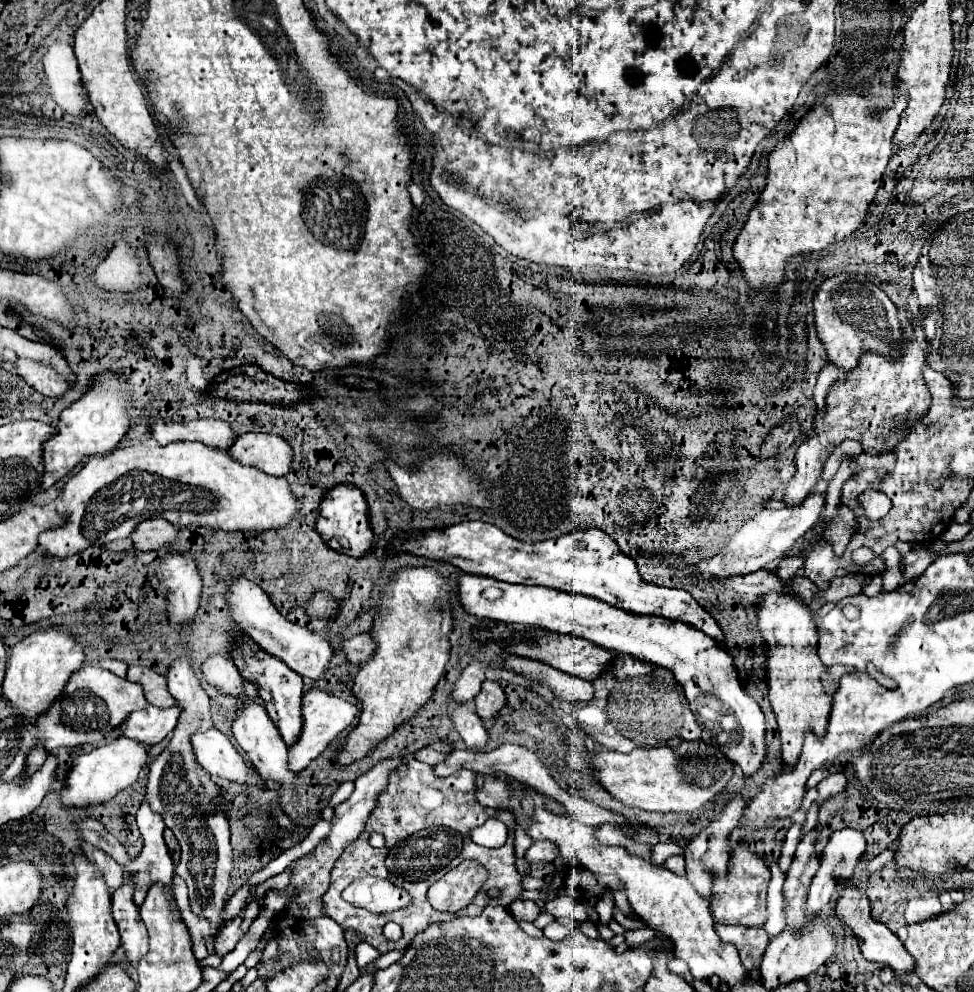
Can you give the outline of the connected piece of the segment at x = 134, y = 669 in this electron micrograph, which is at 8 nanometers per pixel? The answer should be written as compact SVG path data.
M128 666L128 674L126 678L130 682L138 682L144 688L146 700L158 708L170 708L172 704L176 704L176 700L170 696L168 688L166 688L166 678L158 672L154 672L152 668L146 666Z

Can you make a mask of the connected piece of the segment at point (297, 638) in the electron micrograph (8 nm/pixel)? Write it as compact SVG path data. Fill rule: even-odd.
M238 578L236 582L232 582L232 586L228 590L228 602L230 602L232 618L268 654L280 658L284 664L288 664L300 676L308 676L312 680L324 678L328 664L332 660L332 654L334 654L334 648L326 638L322 638L316 632L310 632L304 626L288 622L284 616L280 616L280 612L274 608L270 598L254 582L250 582L246 578Z

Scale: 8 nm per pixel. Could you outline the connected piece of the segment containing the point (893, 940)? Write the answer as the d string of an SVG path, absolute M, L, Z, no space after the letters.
M852 886L846 888L846 890L842 890L840 898L838 898L838 904L836 904L836 912L842 918L842 922L846 922L852 928L852 932L858 936L860 950L862 950L862 954L864 954L866 960L890 966L896 976L904 976L906 972L914 972L916 960L906 952L906 948L898 940L898 936L894 932L890 932L884 924L874 922L870 918L870 904L868 904L868 896L864 892L860 892L860 890L852 888Z

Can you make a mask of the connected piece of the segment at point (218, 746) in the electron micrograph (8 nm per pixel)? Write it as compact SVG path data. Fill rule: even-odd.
M218 728L192 734L192 748L198 764L206 774L238 784L258 784L262 788L270 788L268 782L264 782L256 772L248 768L228 736Z

